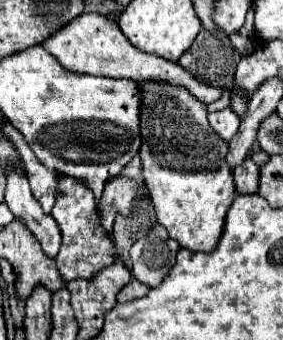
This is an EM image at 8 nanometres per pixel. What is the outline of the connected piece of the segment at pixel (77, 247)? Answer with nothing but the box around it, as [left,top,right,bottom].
[51,177,115,283]

